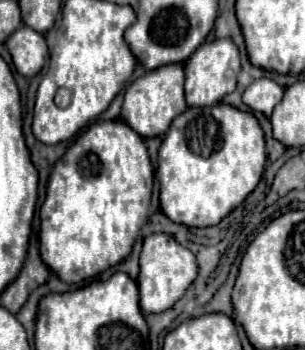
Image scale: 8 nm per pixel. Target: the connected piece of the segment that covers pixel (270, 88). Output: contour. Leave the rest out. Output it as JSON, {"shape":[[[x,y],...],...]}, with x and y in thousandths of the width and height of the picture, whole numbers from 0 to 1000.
{"shape":[[[852,223],[807,251],[793,286],[826,320],[859,320],[866,331],[885,337],[898,303],[925,286],[925,274],[931,274],[931,251],[918,240],[905,240],[885,223]]]}

